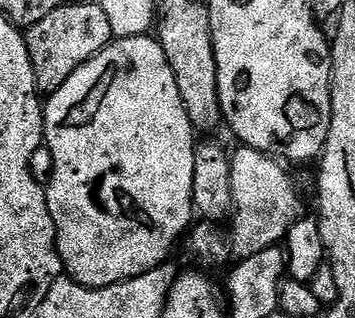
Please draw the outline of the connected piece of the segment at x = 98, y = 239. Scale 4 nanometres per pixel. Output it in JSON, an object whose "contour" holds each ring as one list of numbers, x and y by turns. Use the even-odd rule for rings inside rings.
{"contour":[[146,36,144,38,118,38,109,43,105,49,101,50,89,62,83,63,79,69,70,76,70,78,62,84,53,94,48,95,47,101,43,106,45,115,45,136,43,139,44,145,49,146,49,154,53,157,53,175,47,181,47,193,49,195,49,211,53,214,53,222,57,225,57,251,61,254,61,264,64,273,77,282,80,286,90,286,93,290,101,290,105,286,114,286,120,282,131,280,135,276,143,276,147,272,151,272,155,267,162,265,166,261,165,258,173,250,173,245,180,240,181,237,186,237,187,231,190,229,191,223,195,218,195,207,193,205,193,181,195,180,195,128,189,119,189,113,185,111,185,102,180,98,179,87,176,83,175,72,172,71,171,64,168,63,168,58,164,54,164,49,156,37]]}

